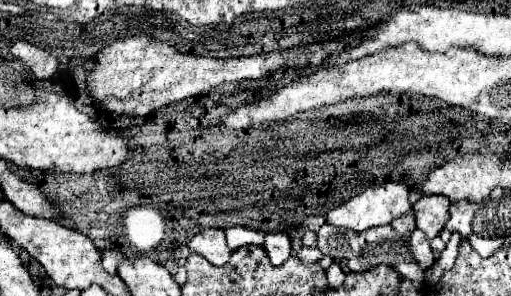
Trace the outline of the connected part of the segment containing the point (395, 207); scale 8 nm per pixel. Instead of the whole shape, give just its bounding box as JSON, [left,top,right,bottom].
[326,182,412,232]

